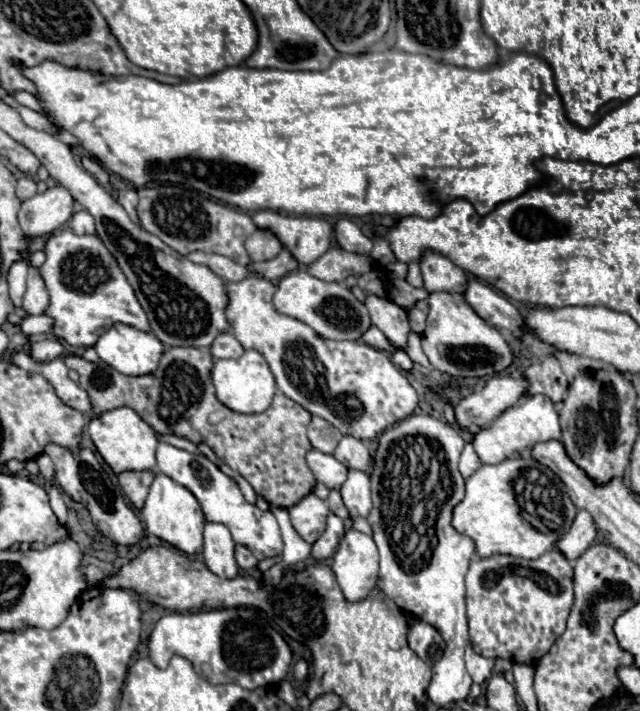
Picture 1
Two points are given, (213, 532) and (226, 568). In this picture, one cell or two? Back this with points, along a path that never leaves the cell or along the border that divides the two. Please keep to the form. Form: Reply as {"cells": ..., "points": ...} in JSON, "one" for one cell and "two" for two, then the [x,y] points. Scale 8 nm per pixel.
{"cells":"one","points":[[227,555]]}

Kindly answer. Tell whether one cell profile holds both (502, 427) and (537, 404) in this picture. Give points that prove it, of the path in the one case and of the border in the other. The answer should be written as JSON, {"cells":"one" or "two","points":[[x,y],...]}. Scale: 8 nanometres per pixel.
{"cells":"one","points":[[518,415]]}

